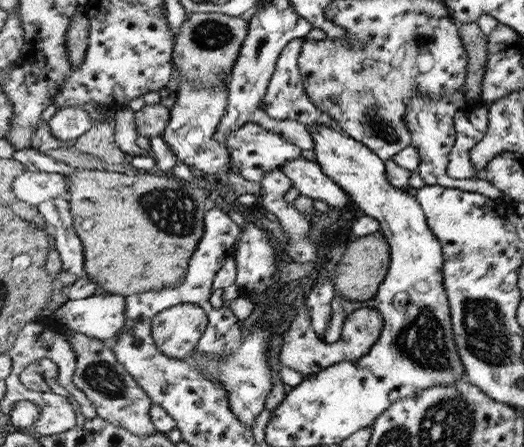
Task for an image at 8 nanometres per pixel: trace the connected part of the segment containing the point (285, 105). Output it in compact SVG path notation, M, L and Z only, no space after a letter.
M295 38L291 41L285 49L282 50L281 56L278 58L277 68L274 70L274 74L271 77L269 89L266 91L265 97L262 99L262 103L259 106L261 110L264 110L271 118L277 120L297 120L301 124L305 124L307 128L311 125L329 125L339 132L345 133L340 129L338 120L331 118L328 114L325 114L319 107L315 107L307 93L305 93L305 87L303 79L298 69L298 58L301 52L301 38Z

